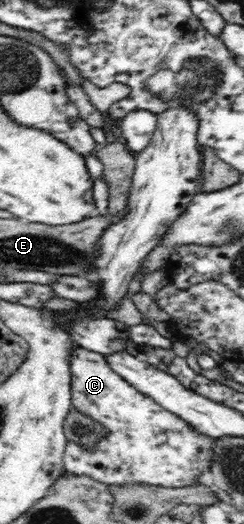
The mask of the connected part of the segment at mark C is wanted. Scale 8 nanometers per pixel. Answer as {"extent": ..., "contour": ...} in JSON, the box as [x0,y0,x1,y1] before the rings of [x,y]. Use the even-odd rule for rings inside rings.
{"extent":[64,347,213,488],"contour":[[[83,347],[73,348],[71,400],[75,411],[102,424],[106,435],[92,449],[69,442],[64,454],[64,471],[87,475],[108,485],[150,484],[183,488],[195,484],[213,462],[213,437],[201,434],[123,380],[109,367],[105,355]]]}

